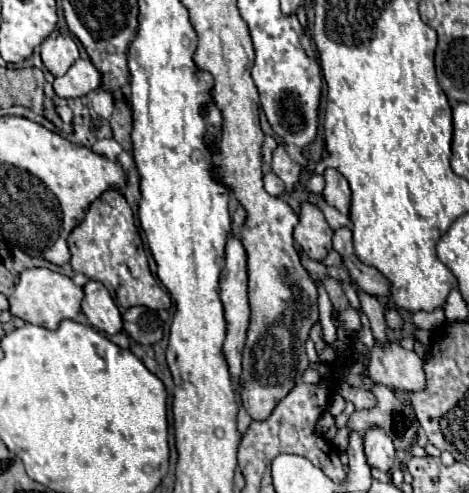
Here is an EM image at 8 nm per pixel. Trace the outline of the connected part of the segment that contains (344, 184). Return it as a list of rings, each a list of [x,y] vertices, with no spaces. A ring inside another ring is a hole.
[[[326,169],[324,179],[326,179],[324,199],[328,201],[328,205],[336,207],[342,215],[348,215],[350,213],[350,199],[352,199],[348,181],[336,169]]]

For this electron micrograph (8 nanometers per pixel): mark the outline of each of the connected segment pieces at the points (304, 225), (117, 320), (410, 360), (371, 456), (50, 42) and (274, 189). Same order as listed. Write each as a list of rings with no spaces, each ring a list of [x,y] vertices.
[[[310,201],[302,203],[298,213],[298,225],[294,227],[296,243],[306,251],[310,259],[322,261],[332,249],[332,229],[326,223],[322,211]]]
[[[88,281],[84,285],[84,301],[82,311],[88,315],[88,321],[92,327],[96,327],[102,333],[114,335],[122,331],[122,315],[108,293],[108,289],[98,281]]]
[[[376,343],[374,349],[368,351],[368,357],[370,357],[368,373],[370,373],[374,383],[388,385],[388,387],[402,391],[402,393],[424,391],[424,387],[426,387],[426,375],[424,375],[424,369],[422,369],[424,361],[416,355],[416,351],[406,351],[398,343],[386,343],[386,345]]]
[[[370,429],[366,433],[364,453],[366,453],[366,463],[370,467],[376,467],[384,473],[388,473],[394,467],[396,449],[394,449],[390,437],[382,429]]]
[[[54,33],[42,43],[40,55],[42,55],[44,67],[54,77],[64,75],[70,69],[70,65],[78,59],[78,45],[76,45],[76,41],[72,37]]]
[[[266,173],[264,175],[264,189],[274,195],[274,197],[282,197],[286,191],[284,191],[284,183],[280,181],[280,177],[276,177],[274,173]]]

